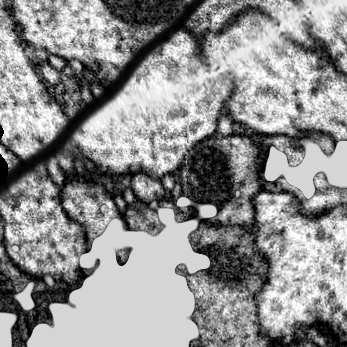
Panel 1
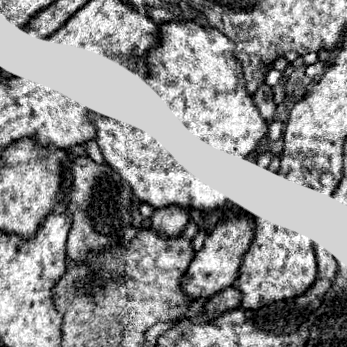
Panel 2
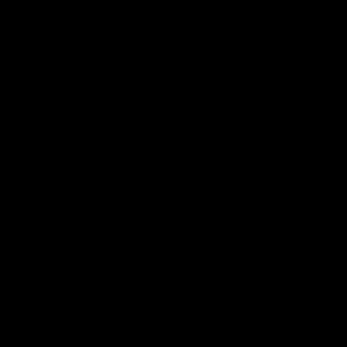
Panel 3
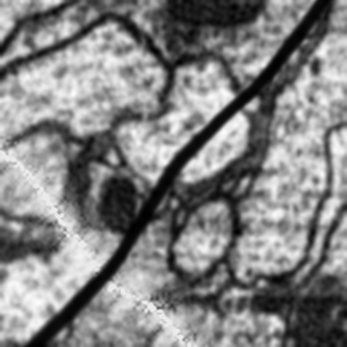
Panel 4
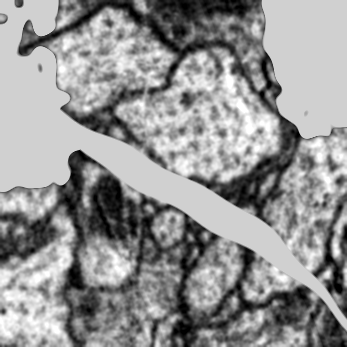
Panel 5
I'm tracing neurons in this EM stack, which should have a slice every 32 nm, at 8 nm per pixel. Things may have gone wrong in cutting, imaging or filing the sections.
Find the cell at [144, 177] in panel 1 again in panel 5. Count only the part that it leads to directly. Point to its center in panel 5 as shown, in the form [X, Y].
[167, 230]

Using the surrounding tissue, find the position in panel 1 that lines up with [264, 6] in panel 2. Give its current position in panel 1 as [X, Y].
[106, 14]

